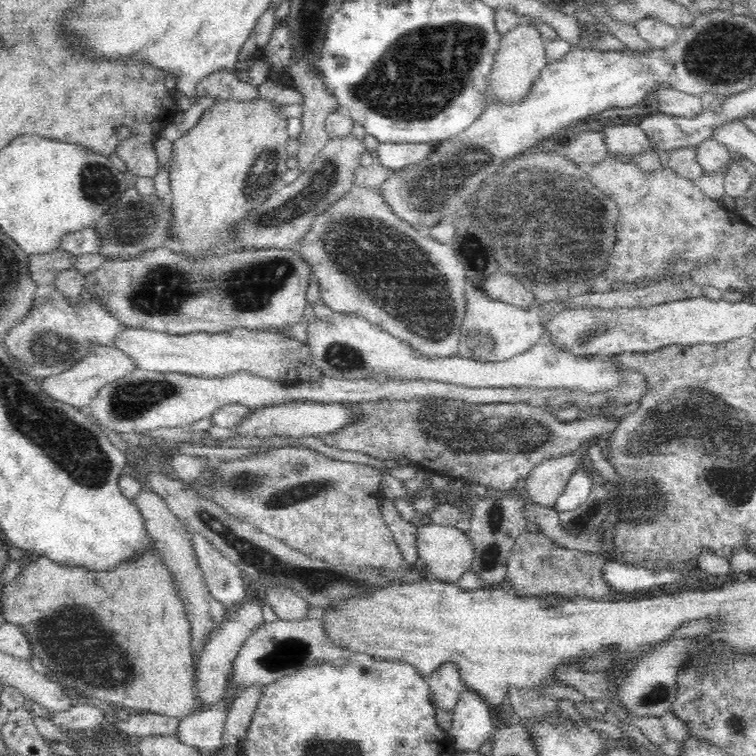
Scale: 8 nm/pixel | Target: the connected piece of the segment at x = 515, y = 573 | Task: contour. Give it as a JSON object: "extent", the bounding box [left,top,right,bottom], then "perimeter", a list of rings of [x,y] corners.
{"extent":[504,531,616,599],"perimeter":[[[522,531],[514,542],[506,562],[504,584],[511,585],[516,595],[558,595],[560,597],[586,597],[590,599],[616,599],[616,591],[602,576],[606,553],[591,553],[559,546],[543,532]]]}

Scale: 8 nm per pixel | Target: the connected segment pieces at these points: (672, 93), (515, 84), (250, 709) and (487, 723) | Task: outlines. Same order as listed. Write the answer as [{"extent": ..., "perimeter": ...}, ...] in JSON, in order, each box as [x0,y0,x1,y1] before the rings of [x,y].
[{"extent":[656,86,703,118],"perimeter":[[[660,86],[656,90],[659,110],[668,115],[694,118],[703,110],[701,96],[676,90],[671,86]]]},{"extent":[485,23,548,106],"perimeter":[[[521,23],[513,30],[502,35],[498,53],[494,55],[493,69],[489,76],[489,85],[485,92],[487,106],[494,102],[518,104],[532,90],[540,72],[548,66],[545,50],[546,41],[534,25]]]},{"extent":[224,685,264,745],"perimeter":[[[252,685],[237,694],[224,724],[225,744],[239,745],[246,738],[248,727],[262,698],[262,690],[264,686]]]},{"extent":[448,688,492,751],"perimeter":[[[465,688],[453,712],[452,727],[448,732],[452,747],[457,751],[479,751],[492,740],[490,706],[477,692]]]}]

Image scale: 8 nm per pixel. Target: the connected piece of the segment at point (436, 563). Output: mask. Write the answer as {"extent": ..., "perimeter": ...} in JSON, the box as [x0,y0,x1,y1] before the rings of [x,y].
{"extent":[416,524,474,583],"perimeter":[[[425,524],[416,532],[416,545],[418,557],[426,563],[428,574],[436,580],[445,583],[457,583],[462,574],[472,568],[474,560],[474,543],[472,539],[460,528],[454,526],[441,526],[438,524]]]}

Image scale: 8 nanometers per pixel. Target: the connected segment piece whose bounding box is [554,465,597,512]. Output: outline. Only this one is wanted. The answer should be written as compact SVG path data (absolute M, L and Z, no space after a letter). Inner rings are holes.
M581 465L574 474L570 476L570 480L568 480L568 484L566 484L564 488L564 492L558 496L554 506L555 510L560 512L572 511L579 508L581 504L586 502L596 481L597 479L590 471Z

